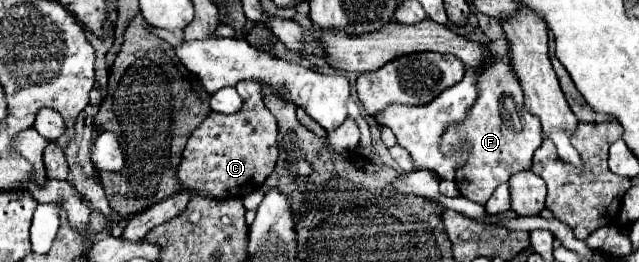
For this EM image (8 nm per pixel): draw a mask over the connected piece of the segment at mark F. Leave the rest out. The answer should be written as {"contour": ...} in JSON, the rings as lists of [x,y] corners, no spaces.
{"contour":[[[491,50],[489,54],[491,58],[475,70],[479,92],[477,100],[469,108],[465,120],[453,122],[445,128],[439,142],[439,150],[445,156],[457,156],[465,150],[469,152],[467,162],[455,170],[455,184],[461,196],[477,204],[485,204],[493,190],[507,182],[511,174],[529,168],[533,152],[541,146],[541,124],[523,108],[523,90],[511,58],[497,56]]]}

